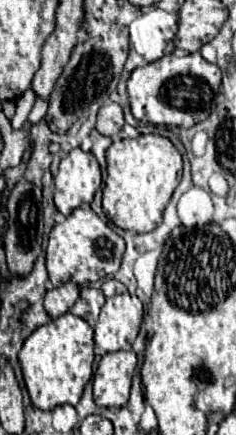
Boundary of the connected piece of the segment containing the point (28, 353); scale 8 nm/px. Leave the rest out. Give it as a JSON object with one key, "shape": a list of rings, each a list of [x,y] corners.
{"shape":[[[65,313],[41,327],[37,327],[23,343],[19,351],[19,363],[31,403],[43,411],[51,411],[55,405],[77,405],[83,387],[93,376],[94,332],[81,317]]]}

